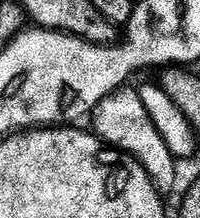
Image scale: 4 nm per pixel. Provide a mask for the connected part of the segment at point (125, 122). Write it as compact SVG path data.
M130 88L115 89L92 110L92 118L94 117L92 132L110 148L121 149L123 153L129 153L130 156L136 158L148 171L159 193L169 194L169 189L173 187L174 180L178 177L178 169L174 166L177 165L176 159L172 151L168 151L168 143L164 143L160 131L156 131L156 123L152 123L144 107L141 92L137 88Z

